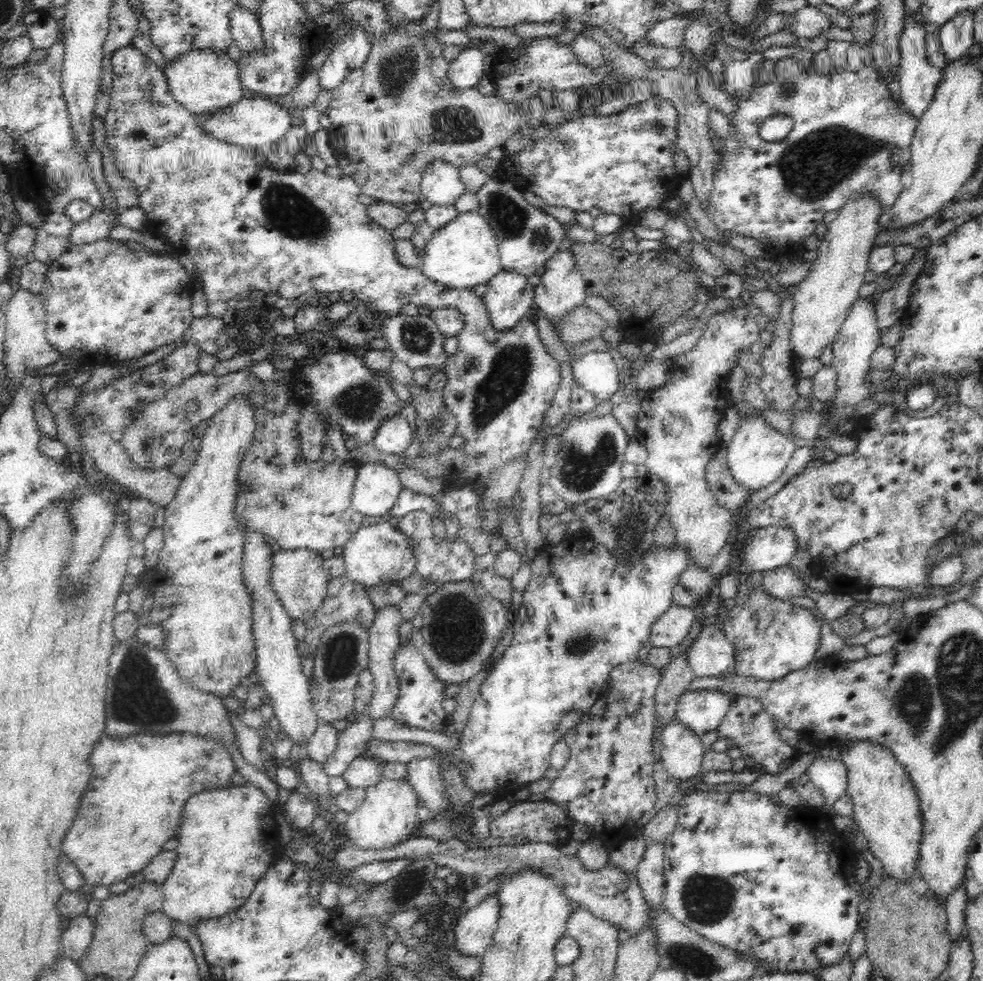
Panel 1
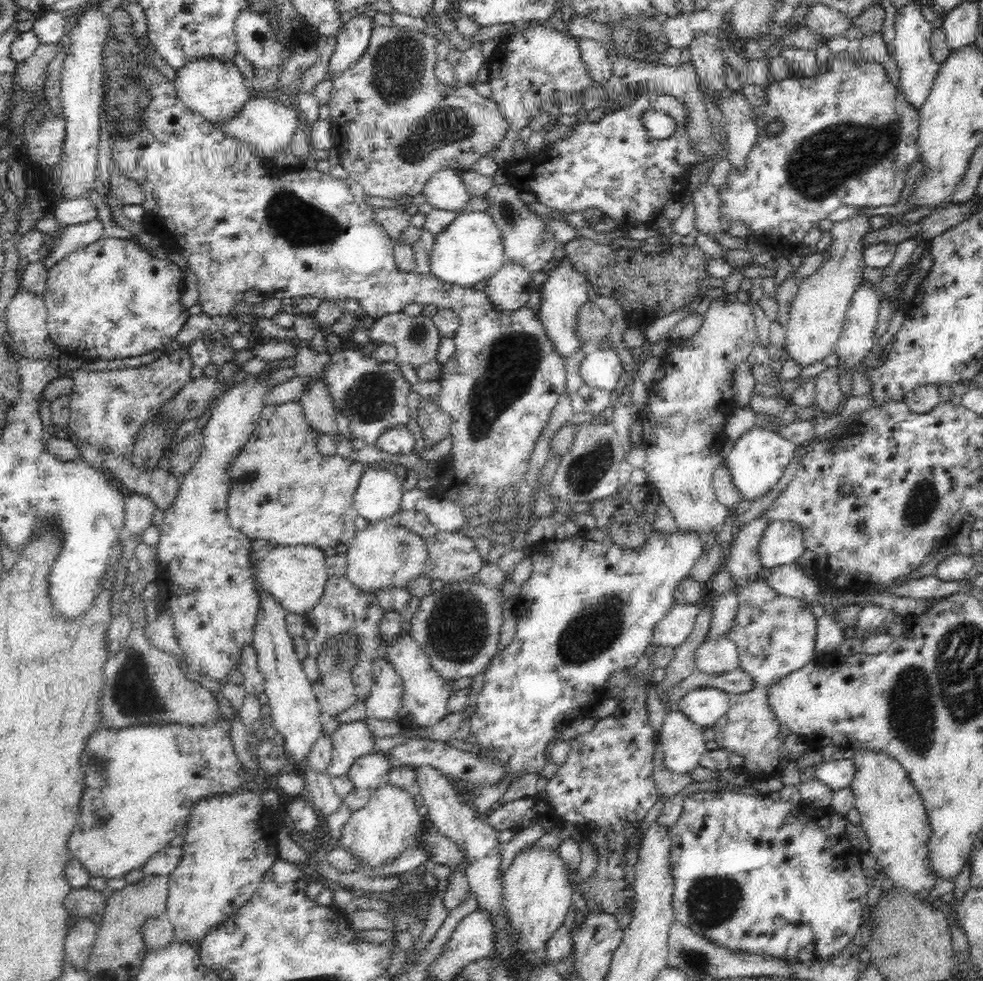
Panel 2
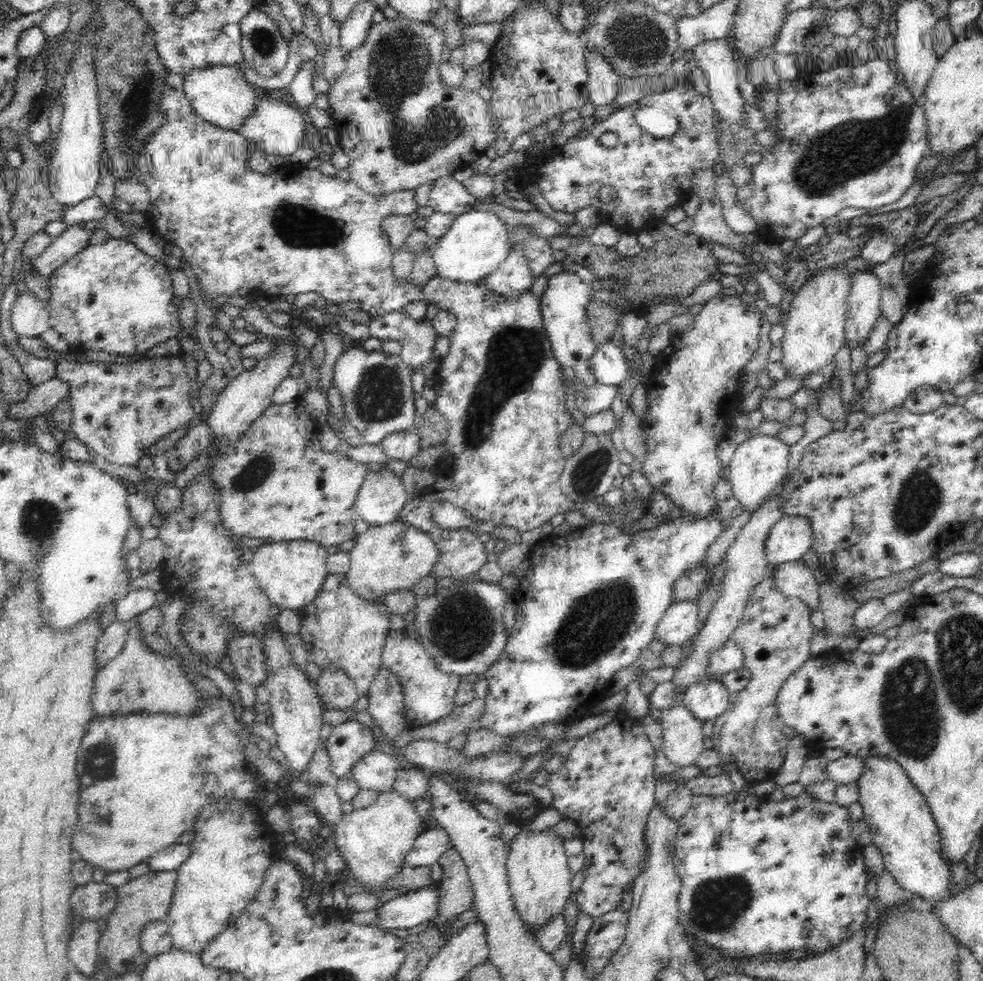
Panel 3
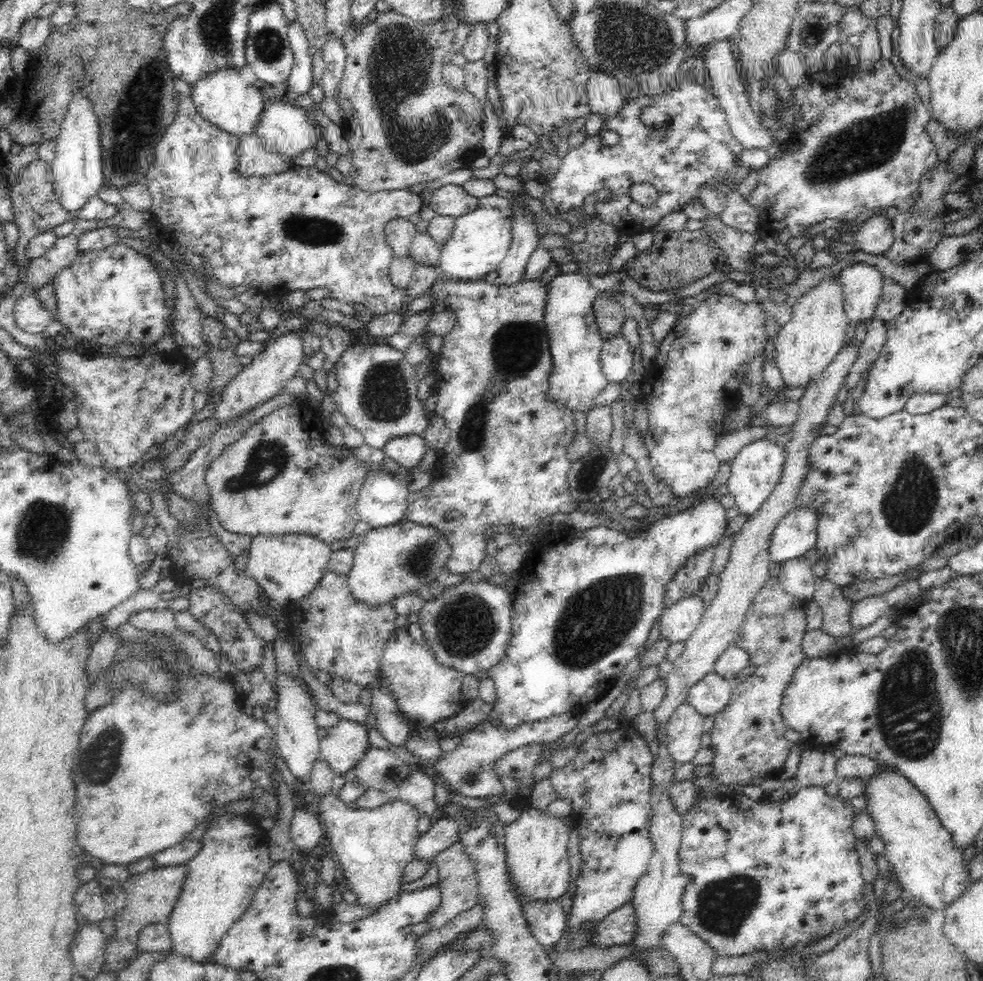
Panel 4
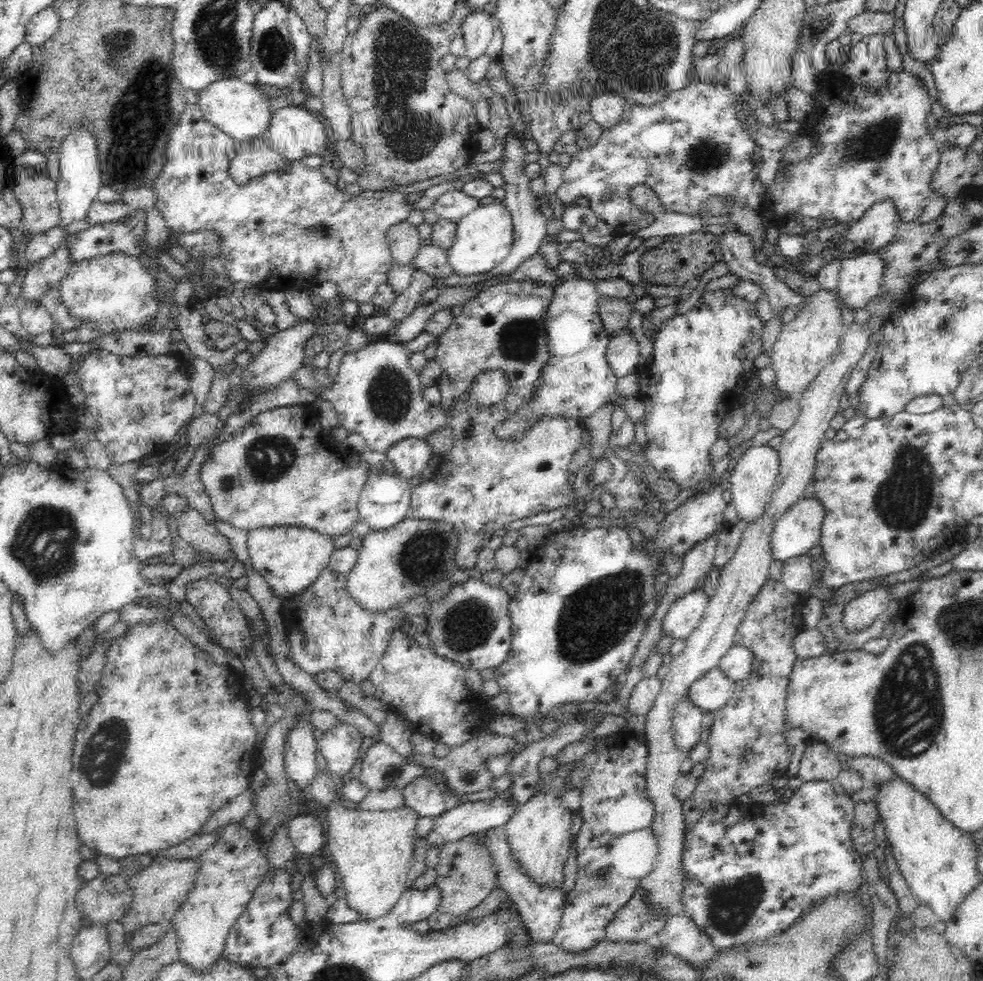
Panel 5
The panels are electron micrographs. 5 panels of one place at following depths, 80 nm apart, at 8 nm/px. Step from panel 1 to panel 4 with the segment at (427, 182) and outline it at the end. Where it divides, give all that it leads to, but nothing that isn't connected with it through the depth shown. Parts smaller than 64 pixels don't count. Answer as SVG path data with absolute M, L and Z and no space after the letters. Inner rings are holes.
M448 184L433 192L428 206L435 210L438 216L458 218L458 216L476 209L478 199L466 193L463 186Z

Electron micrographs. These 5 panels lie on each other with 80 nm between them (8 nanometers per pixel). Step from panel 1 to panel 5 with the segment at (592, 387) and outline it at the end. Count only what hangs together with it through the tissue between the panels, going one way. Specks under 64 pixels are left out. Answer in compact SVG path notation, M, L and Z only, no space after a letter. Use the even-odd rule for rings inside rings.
M627 326L610 336L606 359L618 378L635 372L640 360L640 346Z

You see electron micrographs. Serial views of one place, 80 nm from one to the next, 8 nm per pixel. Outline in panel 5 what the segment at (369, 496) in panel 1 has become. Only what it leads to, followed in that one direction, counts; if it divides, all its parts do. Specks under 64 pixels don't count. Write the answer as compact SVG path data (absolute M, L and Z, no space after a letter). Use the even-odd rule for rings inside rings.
M380 474L380 476L370 476L366 478L362 492L359 496L358 512L360 520L370 526L371 531L388 530L396 526L409 516L411 486L406 480L400 480L392 474Z

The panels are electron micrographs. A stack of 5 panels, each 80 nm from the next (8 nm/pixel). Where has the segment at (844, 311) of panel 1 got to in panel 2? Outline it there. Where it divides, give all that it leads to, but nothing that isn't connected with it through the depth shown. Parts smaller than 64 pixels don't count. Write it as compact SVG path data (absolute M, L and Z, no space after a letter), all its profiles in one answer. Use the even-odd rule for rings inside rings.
M852 215L835 222L829 230L831 245L823 250L824 254L827 254L827 262L814 274L801 280L798 286L785 326L784 350L788 358L801 367L822 362L828 354L836 350L848 303L852 300L857 286L865 280L863 272L866 268L866 246L863 245L863 238L872 231L869 218L866 215Z

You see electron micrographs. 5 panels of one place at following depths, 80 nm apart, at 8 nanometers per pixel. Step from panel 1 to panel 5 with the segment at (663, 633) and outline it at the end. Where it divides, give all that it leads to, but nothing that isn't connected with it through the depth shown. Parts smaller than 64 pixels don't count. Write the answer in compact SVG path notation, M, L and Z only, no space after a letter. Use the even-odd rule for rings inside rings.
M702 587L676 600L663 618L664 635L687 640L702 621L709 601Z

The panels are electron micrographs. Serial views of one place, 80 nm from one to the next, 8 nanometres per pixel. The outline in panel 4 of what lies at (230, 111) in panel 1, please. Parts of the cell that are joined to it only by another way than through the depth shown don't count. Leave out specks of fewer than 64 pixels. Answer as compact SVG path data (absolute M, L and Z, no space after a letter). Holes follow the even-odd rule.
M268 101L257 125L256 134L265 144L269 152L276 152L293 159L301 155L304 150L315 149L320 140L319 124L314 124L308 110L297 105L282 101Z

